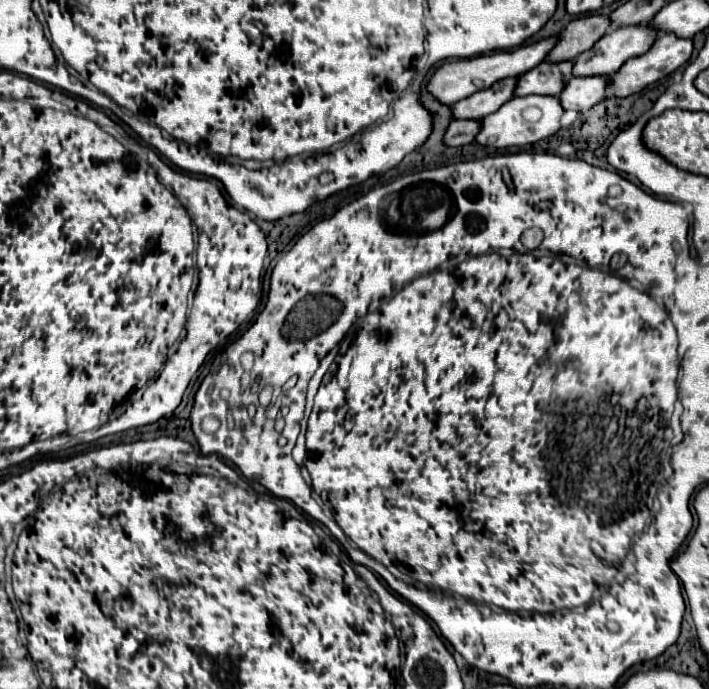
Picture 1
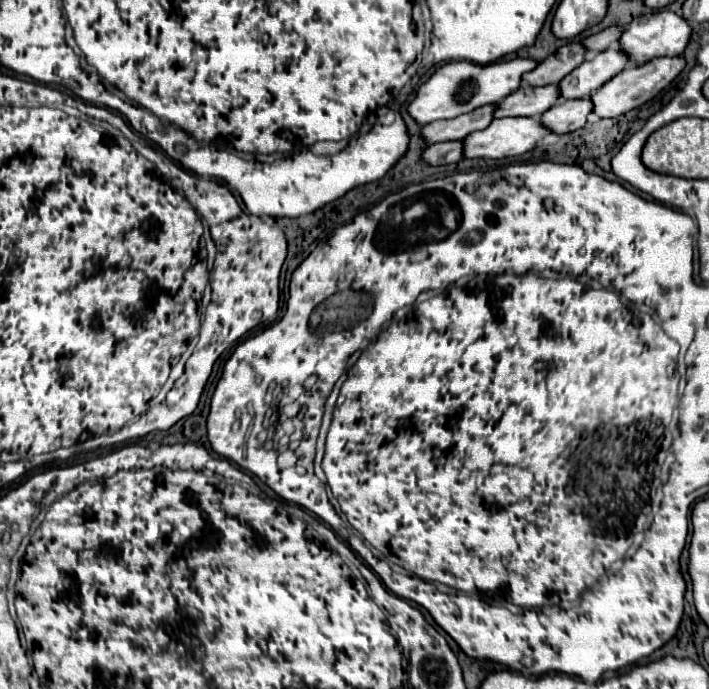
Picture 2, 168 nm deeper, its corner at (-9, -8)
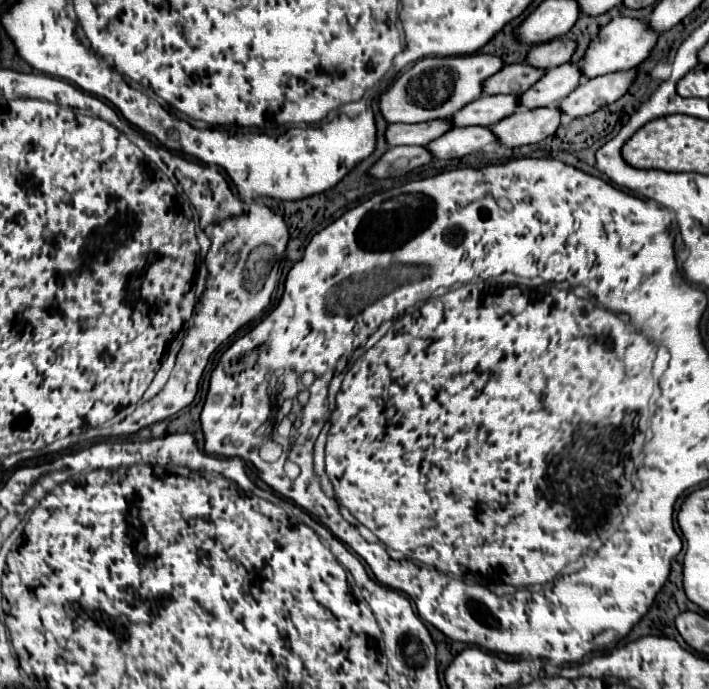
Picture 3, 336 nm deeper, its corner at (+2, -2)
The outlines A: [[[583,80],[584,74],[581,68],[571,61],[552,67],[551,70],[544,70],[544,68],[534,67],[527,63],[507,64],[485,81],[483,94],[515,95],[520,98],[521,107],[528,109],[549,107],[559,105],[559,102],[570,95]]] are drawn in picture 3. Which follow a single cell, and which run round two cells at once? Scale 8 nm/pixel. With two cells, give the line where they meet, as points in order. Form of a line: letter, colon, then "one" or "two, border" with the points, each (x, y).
A: two, border (547, 70), (533, 84), (518, 96)

